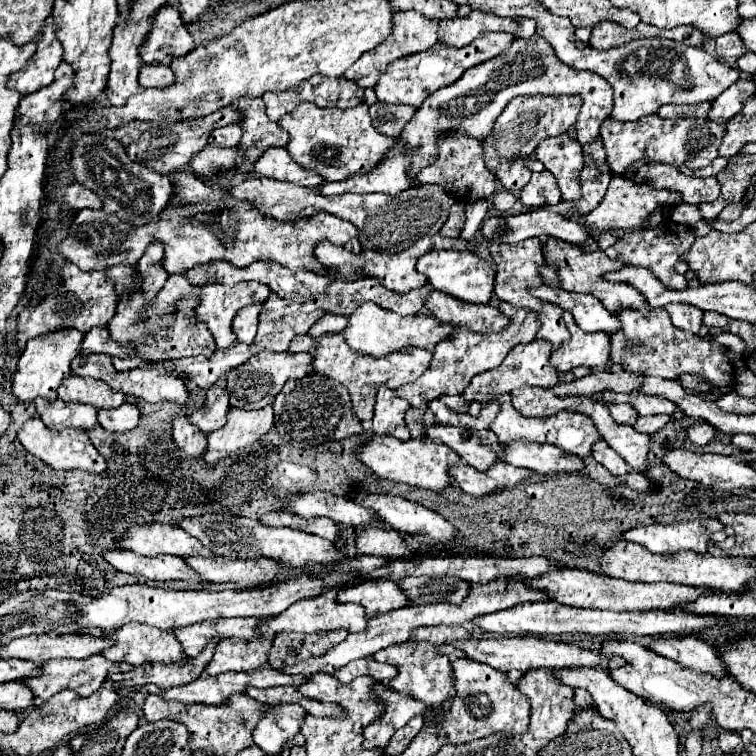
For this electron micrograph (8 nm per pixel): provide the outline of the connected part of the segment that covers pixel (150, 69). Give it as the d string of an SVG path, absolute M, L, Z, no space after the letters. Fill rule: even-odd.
M144 65L140 69L142 87L168 87L174 83L174 73L166 65Z

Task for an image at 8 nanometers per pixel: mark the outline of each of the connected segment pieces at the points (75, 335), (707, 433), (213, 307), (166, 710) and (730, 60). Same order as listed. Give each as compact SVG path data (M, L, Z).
M70 329L70 331L60 331L60 333L50 333L50 335L40 335L28 341L24 353L20 355L16 373L14 373L14 383L12 383L12 395L20 403L34 401L36 397L56 401L56 389L60 387L62 379L70 375L70 361L78 355L80 351L80 341L84 339L84 333Z
M696 421L688 427L688 437L694 445L706 445L714 437L714 427L704 421Z
M255 281L240 282L233 287L210 283L208 287L202 287L196 319L208 325L218 349L228 349L234 345L234 315L248 304L266 300L268 295L269 287Z
M146 695L142 709L144 709L146 721L158 721L158 719L178 721L178 703L176 701L164 701L158 695Z
M724 33L724 35L716 37L716 53L718 53L720 61L724 61L728 65L734 65L736 59L746 53L746 45L740 39L740 35Z

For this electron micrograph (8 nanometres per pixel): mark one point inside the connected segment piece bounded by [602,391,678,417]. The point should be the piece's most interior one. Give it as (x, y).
(644, 405)

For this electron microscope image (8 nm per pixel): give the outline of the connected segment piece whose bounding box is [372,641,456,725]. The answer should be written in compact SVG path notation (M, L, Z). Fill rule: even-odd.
M406 641L406 643L376 651L372 657L380 663L390 663L390 665L398 667L398 677L394 677L390 681L390 689L404 693L404 695L410 695L412 699L424 703L426 709L436 713L434 723L436 725L442 723L442 705L446 703L446 699L456 695L456 687L454 687L454 679L452 679L452 667L450 667L450 659L446 655L438 655L434 651L434 645L430 645L430 643Z

